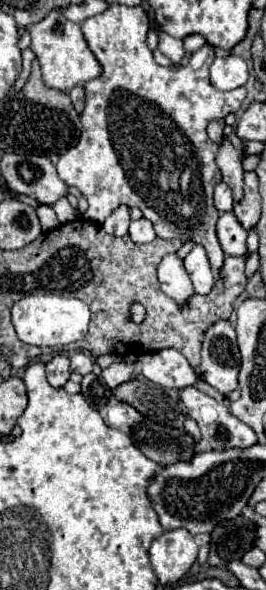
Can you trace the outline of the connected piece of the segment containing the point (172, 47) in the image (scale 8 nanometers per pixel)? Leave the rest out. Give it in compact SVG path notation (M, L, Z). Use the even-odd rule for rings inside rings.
M157 31L157 37L159 37L159 51L163 55L167 55L175 65L183 59L185 55L185 49L183 49L183 41L181 39L175 39L171 35L167 35L165 31Z

